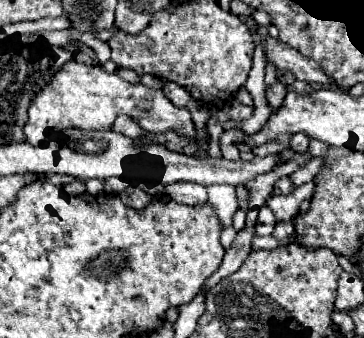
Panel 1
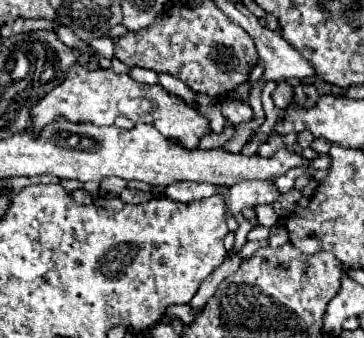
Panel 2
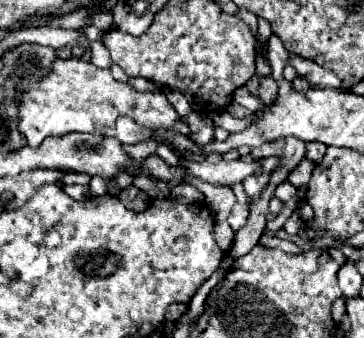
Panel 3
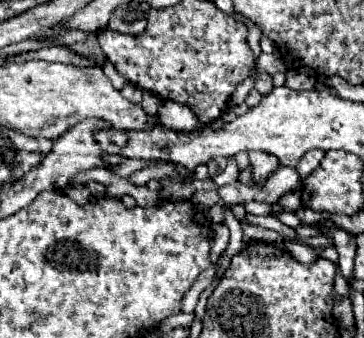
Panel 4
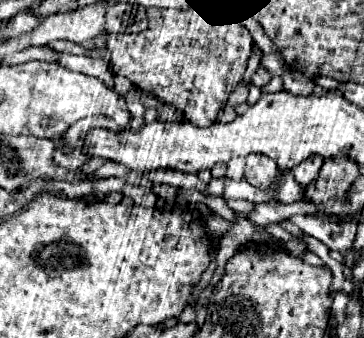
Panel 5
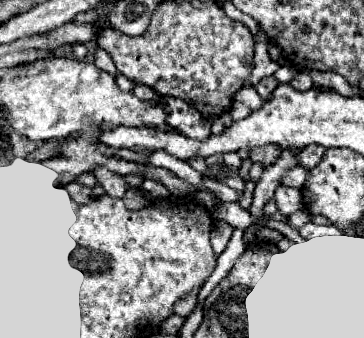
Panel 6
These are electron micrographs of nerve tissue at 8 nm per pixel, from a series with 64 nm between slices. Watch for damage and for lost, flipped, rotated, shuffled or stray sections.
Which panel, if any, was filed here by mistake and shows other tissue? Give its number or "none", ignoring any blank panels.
none

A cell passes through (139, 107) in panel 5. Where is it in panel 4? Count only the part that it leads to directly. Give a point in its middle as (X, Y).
(133, 94)

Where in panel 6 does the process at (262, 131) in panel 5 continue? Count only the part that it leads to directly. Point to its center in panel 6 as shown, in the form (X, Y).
(292, 119)

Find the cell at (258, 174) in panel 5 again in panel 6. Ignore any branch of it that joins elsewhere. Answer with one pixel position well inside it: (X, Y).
(268, 155)

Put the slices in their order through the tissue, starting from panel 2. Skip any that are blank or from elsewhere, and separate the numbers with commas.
2, 1, 3, 6, 4, 5

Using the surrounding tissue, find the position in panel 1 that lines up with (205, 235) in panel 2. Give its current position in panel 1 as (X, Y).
(205, 235)

